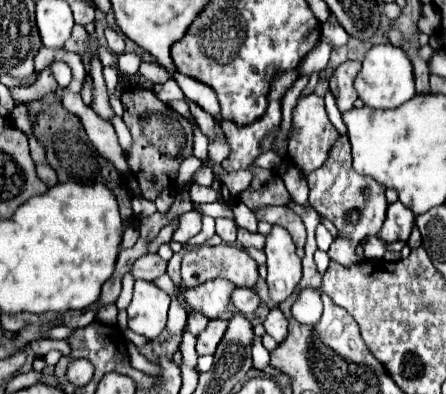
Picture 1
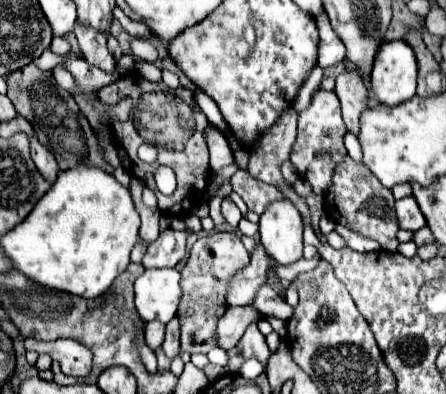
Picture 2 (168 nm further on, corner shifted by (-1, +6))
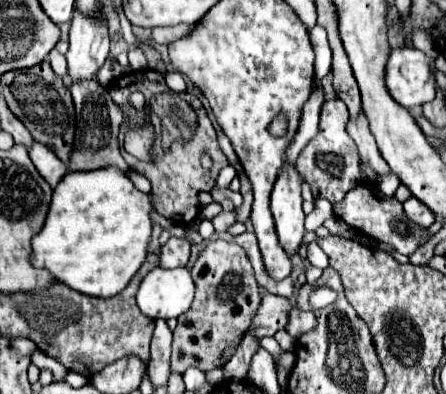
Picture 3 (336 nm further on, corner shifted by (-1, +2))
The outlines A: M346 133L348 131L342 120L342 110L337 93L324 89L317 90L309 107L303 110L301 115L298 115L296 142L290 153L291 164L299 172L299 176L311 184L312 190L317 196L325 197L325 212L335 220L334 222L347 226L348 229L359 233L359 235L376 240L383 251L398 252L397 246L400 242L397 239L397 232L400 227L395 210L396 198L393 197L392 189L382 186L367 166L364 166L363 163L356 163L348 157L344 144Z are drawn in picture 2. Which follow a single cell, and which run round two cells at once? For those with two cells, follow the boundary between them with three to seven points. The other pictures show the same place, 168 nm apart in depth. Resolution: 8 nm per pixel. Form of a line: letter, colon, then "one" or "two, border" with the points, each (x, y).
A: two, border (347, 156), (334, 170), (331, 184), (325, 195)

